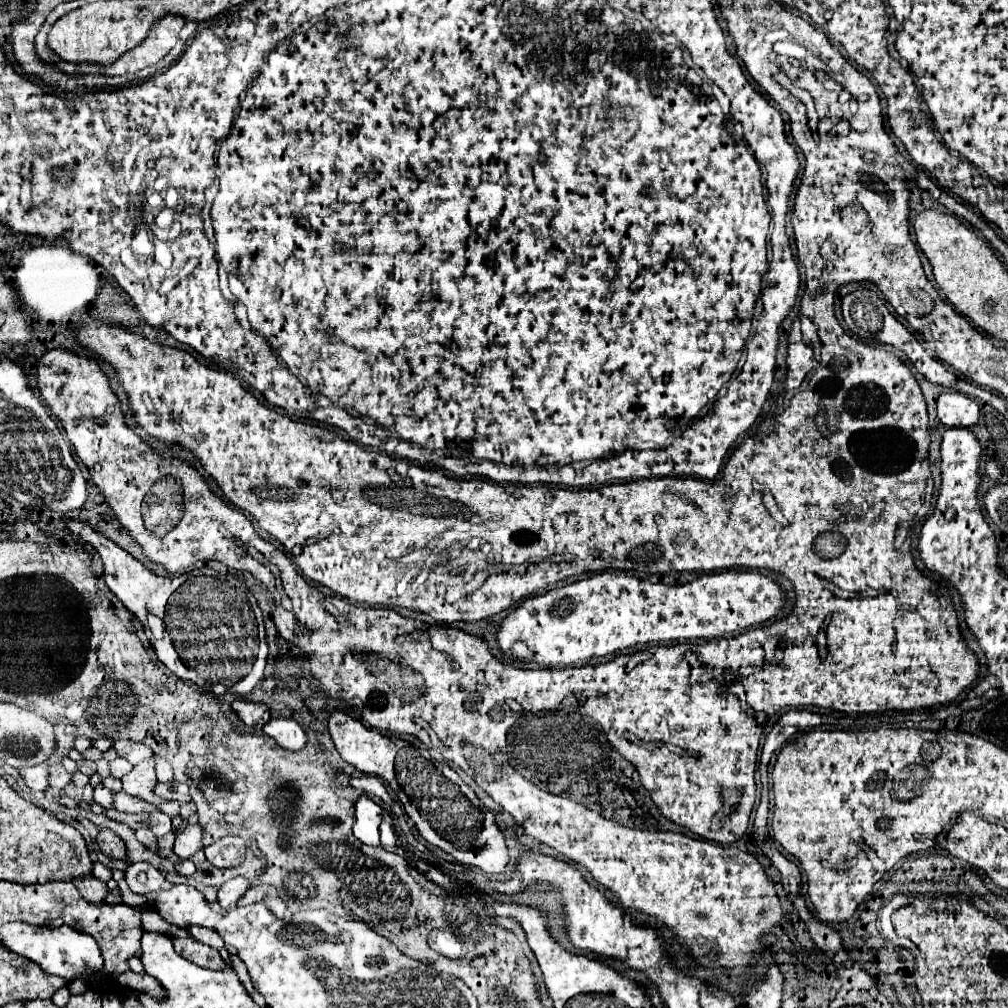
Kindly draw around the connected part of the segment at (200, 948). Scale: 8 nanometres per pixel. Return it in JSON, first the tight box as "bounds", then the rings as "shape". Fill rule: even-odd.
{"bounds":[173,937,223,969],"shape":[[[173,937],[173,947],[179,955],[183,955],[187,961],[199,965],[199,967],[207,967],[207,969],[223,969],[223,959],[219,955],[217,949],[211,949],[195,939],[177,939]]]}

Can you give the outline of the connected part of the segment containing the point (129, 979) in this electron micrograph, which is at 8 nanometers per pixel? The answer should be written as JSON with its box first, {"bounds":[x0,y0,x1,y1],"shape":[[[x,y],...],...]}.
{"bounds":[117,971,167,1001],"shape":[[[127,971],[127,973],[119,975],[117,981],[121,985],[127,985],[127,987],[135,989],[135,991],[147,993],[155,1001],[165,1001],[167,999],[167,991],[163,991],[163,985],[155,977],[151,977],[151,975],[137,975],[133,971]]]}

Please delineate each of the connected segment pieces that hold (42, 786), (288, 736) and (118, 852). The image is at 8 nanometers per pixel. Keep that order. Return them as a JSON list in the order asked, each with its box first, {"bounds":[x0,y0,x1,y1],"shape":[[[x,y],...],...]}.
[{"bounds":[21,765,49,791],"shape":[[[45,765],[21,769],[21,775],[23,775],[23,781],[31,789],[35,789],[35,791],[47,791],[49,789],[49,771]]]},{"bounds":[263,717,307,749],"shape":[[[273,717],[269,719],[269,723],[263,725],[263,733],[273,737],[277,741],[277,745],[285,747],[285,749],[301,749],[307,741],[305,729],[295,721],[295,719],[287,719],[287,717]]]},{"bounds":[97,829,125,859],"shape":[[[101,829],[97,835],[99,849],[111,859],[125,859],[125,843],[111,829]]]}]

